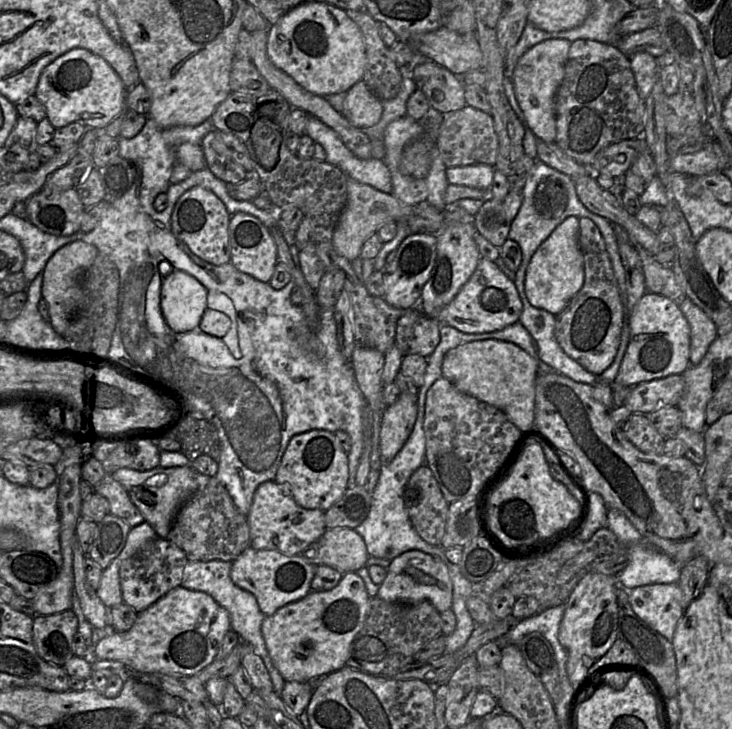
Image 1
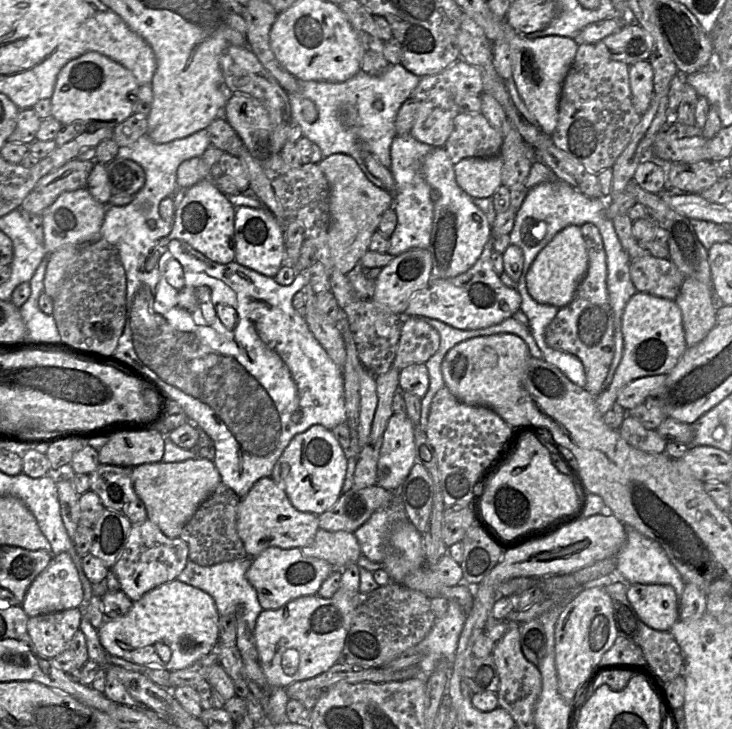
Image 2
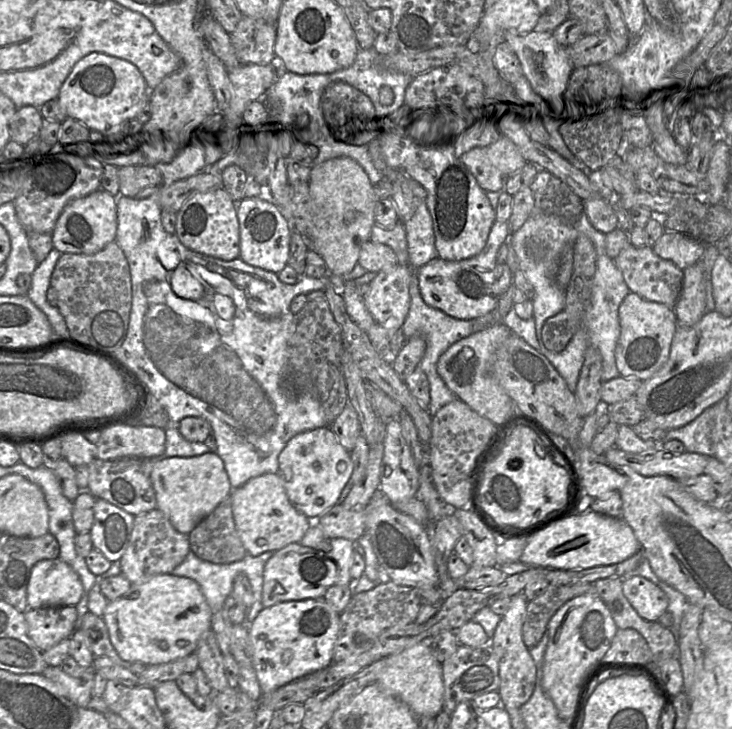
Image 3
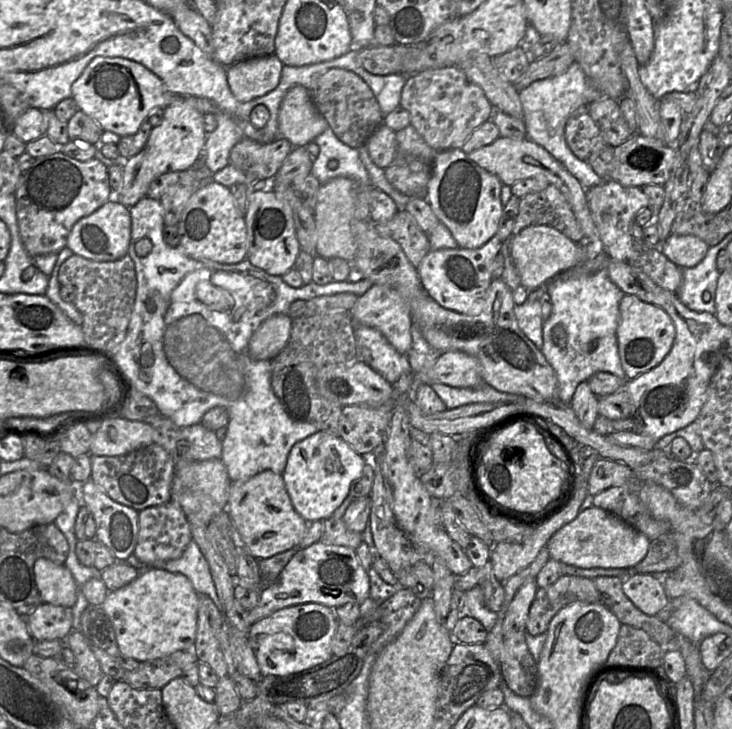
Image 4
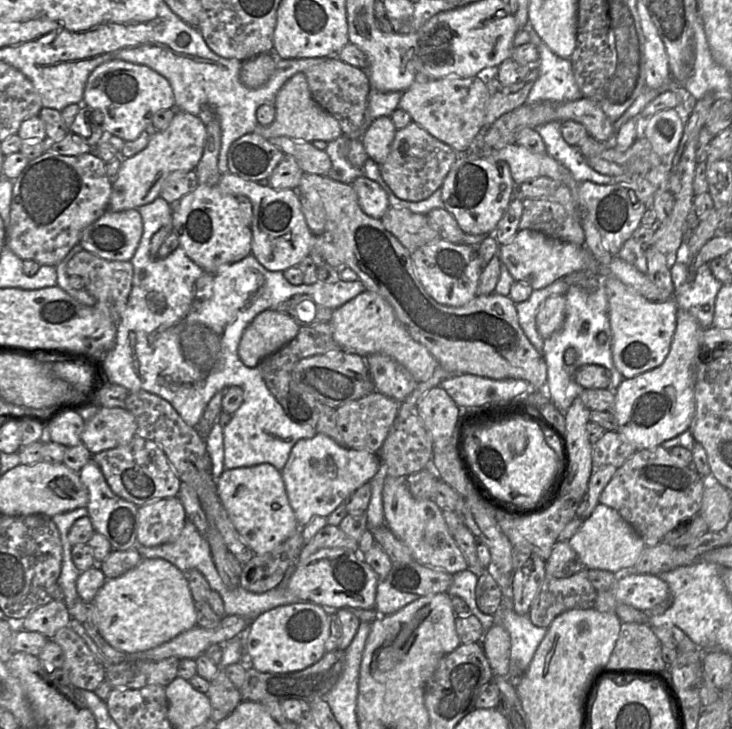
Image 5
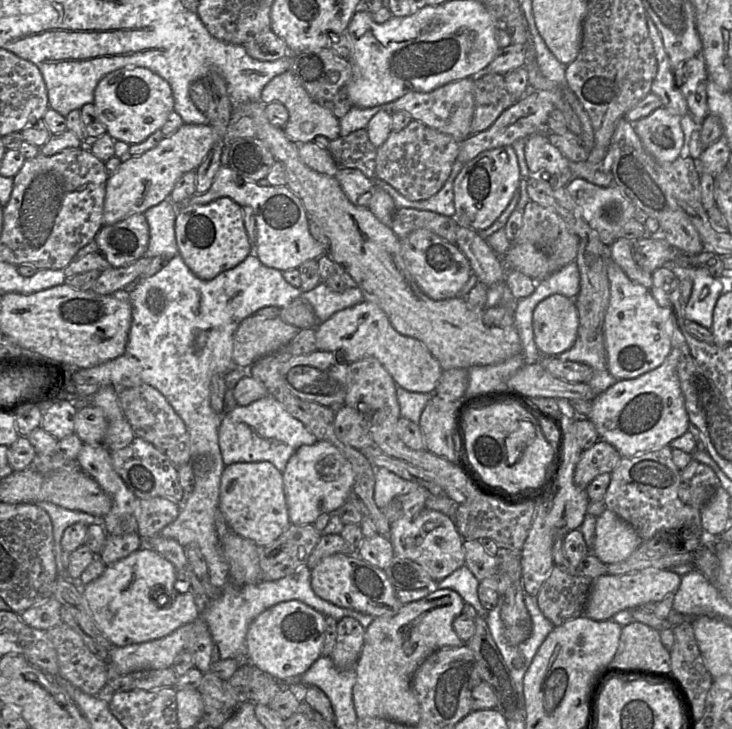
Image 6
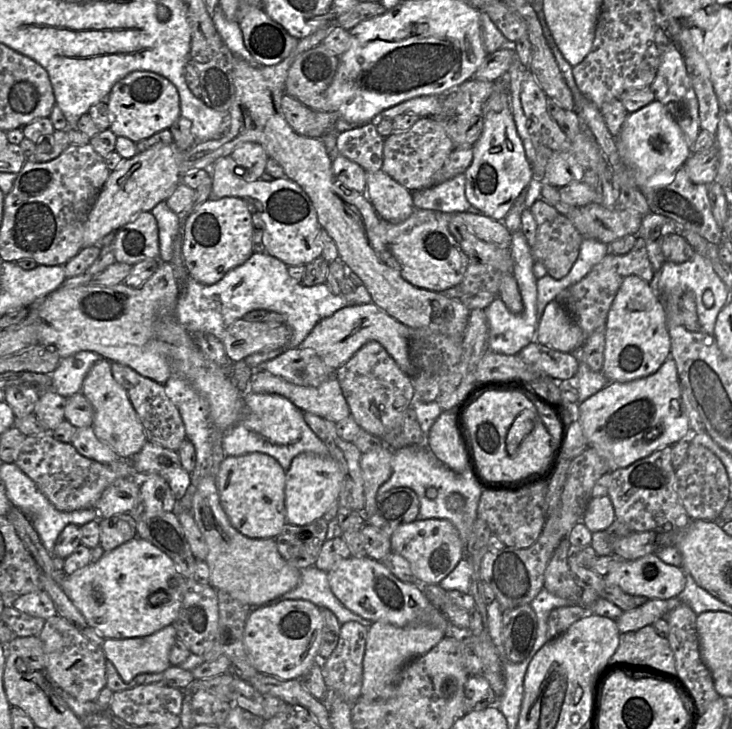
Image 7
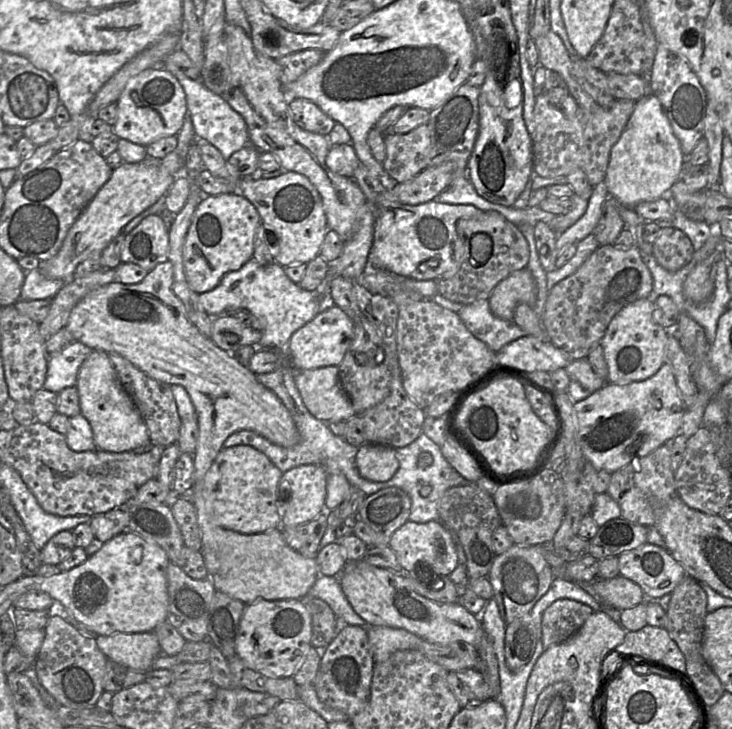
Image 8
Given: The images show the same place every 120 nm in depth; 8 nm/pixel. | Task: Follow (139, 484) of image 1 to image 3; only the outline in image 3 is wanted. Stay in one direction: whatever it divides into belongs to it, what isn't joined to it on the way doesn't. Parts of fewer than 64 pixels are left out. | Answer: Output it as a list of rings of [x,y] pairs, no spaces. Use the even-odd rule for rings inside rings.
[[[215,452],[192,457],[160,457],[155,461],[150,480],[155,492],[156,508],[165,514],[179,533],[185,535],[232,491],[223,461]]]

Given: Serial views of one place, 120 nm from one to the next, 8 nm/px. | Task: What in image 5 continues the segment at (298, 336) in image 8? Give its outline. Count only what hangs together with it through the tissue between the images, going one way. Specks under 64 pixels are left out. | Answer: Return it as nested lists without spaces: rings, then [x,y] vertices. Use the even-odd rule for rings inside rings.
[[[366,289],[334,310],[330,323],[334,340],[340,348],[362,357],[374,353],[385,354],[404,366],[417,383],[429,379],[439,366],[428,349],[411,337],[392,306],[375,292]]]

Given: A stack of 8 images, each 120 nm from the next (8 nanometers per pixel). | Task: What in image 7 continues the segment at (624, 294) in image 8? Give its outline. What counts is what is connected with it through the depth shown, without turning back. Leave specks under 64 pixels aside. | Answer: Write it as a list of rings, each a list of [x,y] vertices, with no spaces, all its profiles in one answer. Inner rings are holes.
[[[637,237],[633,248],[626,254],[615,254],[609,249],[604,258],[584,278],[563,290],[556,300],[569,312],[587,338],[595,331],[605,327],[617,291],[627,276],[636,275],[650,284],[654,274],[655,271],[647,254],[646,241]]]

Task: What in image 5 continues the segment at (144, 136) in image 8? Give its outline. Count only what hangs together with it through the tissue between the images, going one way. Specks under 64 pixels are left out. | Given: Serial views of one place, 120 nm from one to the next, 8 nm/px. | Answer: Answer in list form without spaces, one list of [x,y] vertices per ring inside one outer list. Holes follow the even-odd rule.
[[[112,60],[97,66],[89,75],[83,94],[82,104],[102,114],[102,130],[122,140],[134,141],[152,124],[153,116],[161,110],[175,109],[175,98],[166,78],[146,65],[134,64],[122,60]]]

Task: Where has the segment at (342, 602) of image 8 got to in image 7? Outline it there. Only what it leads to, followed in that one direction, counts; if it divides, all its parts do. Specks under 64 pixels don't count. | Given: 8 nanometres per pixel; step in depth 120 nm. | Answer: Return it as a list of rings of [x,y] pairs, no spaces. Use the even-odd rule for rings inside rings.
[[[314,566],[300,569],[300,581],[297,586],[273,601],[294,599],[308,600],[319,608],[329,609],[341,625],[354,621],[369,628],[372,624],[371,620],[353,613],[337,599],[330,589],[327,572]]]

